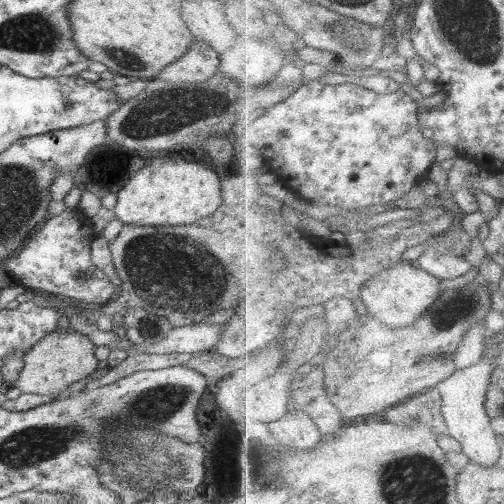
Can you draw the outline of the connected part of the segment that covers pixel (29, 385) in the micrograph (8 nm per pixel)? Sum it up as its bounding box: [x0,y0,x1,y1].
[14,327,99,403]

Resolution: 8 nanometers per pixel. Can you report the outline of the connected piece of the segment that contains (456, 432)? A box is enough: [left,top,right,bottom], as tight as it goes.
[437,331,502,467]

